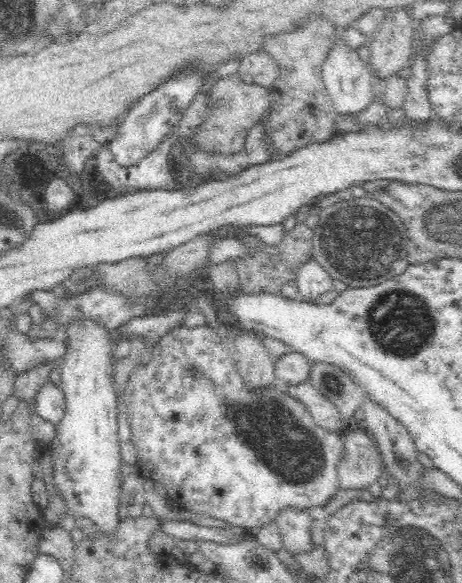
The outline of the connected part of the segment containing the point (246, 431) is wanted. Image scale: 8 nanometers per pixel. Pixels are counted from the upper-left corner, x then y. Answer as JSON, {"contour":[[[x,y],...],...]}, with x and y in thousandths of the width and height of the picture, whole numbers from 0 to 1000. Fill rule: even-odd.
{"contour":[[[450,557],[429,561],[372,563],[325,600],[325,617],[307,626],[297,621],[284,636],[273,667],[266,672],[268,691],[275,696],[275,720],[281,731],[281,756],[297,772],[301,796],[327,806],[327,822],[353,830],[361,839],[361,852],[372,866],[387,875],[405,875],[413,880],[485,894],[509,907],[548,914],[578,899],[597,894],[608,875],[621,871],[660,871],[669,875],[677,868],[699,868],[725,851],[734,839],[734,813],[727,803],[745,770],[740,758],[742,739],[703,739],[693,732],[660,693],[626,678],[621,671],[604,669],[595,660],[582,660],[567,667],[539,669],[515,642],[504,619],[500,593]]]}

